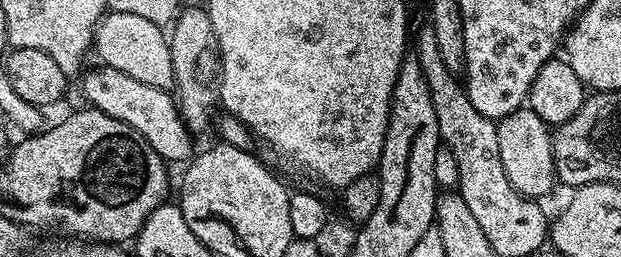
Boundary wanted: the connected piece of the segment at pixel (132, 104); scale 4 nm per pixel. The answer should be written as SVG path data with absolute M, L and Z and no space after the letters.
M97 67L81 77L82 92L86 95L85 103L108 114L108 118L116 118L132 126L132 130L139 132L148 142L148 146L152 146L152 150L156 150L156 154L160 154L163 160L189 161L195 151L194 144L190 141L192 133L182 120L175 97L165 88L147 86L145 82L139 82L136 78L128 78L124 70Z

